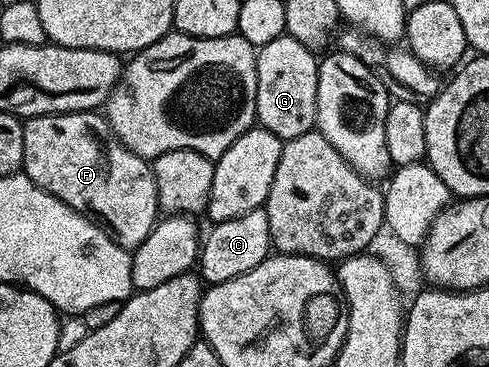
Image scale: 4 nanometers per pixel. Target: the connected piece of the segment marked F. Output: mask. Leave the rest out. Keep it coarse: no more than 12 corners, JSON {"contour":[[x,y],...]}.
{"contour":[[96,110],[26,118],[23,174],[136,249],[152,166]]}

